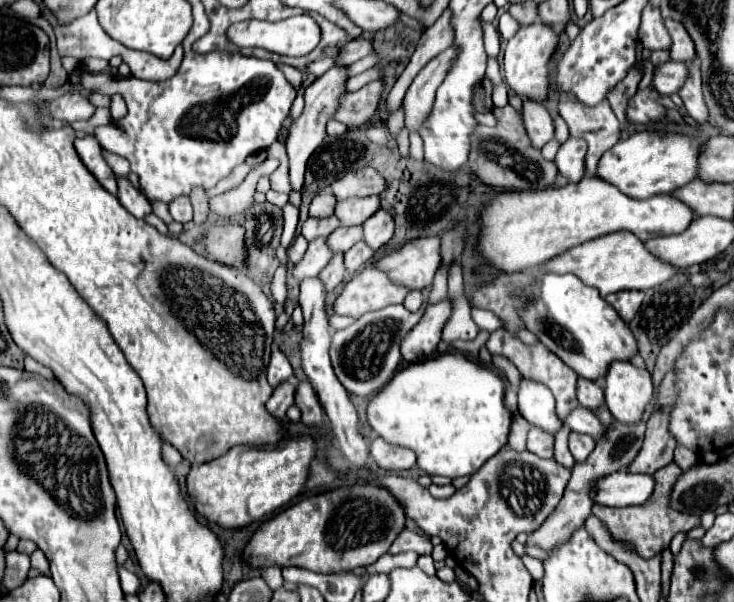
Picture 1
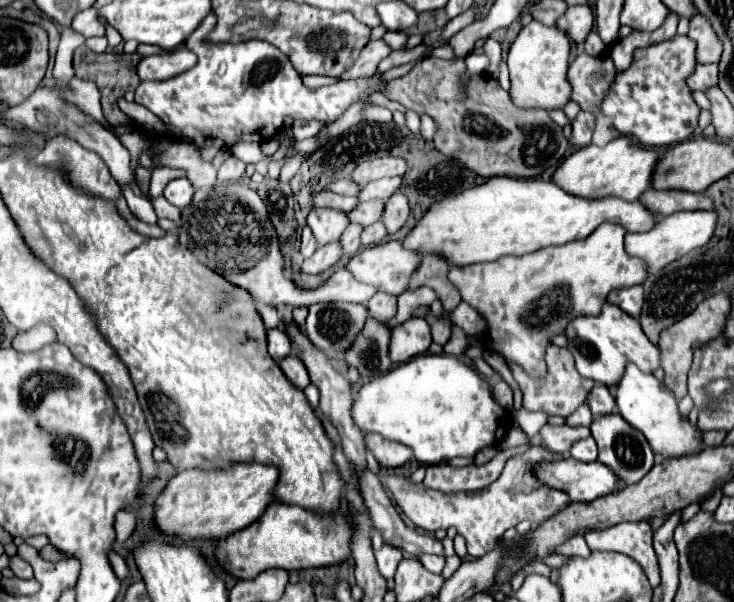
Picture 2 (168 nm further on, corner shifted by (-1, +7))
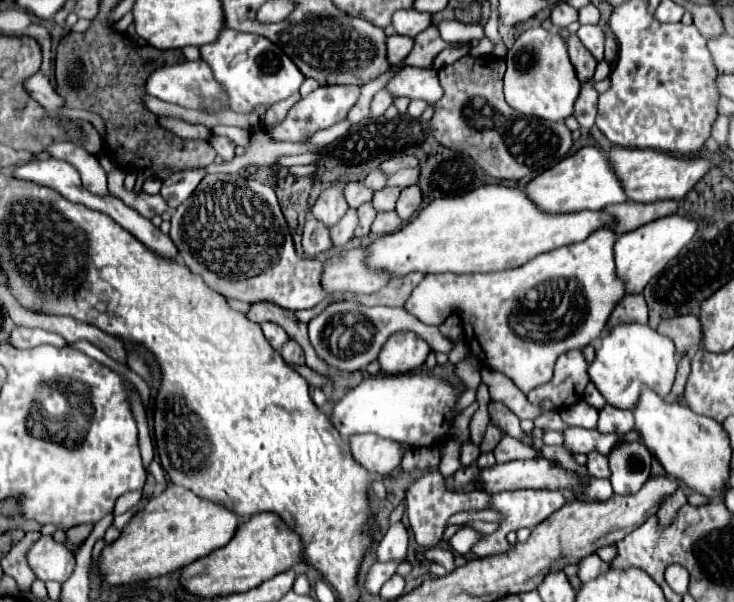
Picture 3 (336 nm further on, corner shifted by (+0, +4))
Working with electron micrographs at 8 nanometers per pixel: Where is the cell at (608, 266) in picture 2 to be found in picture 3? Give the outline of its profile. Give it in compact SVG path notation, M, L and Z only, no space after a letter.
M596 229L584 241L536 255L516 269L470 275L426 275L404 307L426 325L440 325L452 311L456 311L462 319L466 337L464 343L478 357L478 361L484 367L504 373L522 393L530 393L534 387L546 383L552 377L554 363L562 353L570 349L582 349L592 339L602 335L612 309L626 293L624 283L616 277L614 271L614 241L616 233L610 229Z

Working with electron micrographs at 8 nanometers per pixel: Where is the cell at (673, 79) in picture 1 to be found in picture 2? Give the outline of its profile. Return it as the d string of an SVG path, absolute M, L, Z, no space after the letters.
M695 64L691 76L687 76L687 86L691 90L703 90L717 84L717 64Z

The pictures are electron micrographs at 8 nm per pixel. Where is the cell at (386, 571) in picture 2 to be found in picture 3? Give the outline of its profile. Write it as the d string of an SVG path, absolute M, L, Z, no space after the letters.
M398 521L392 523L384 539L378 543L378 561L392 561L392 559L404 559L406 557L406 547L408 547L408 531L406 527Z

